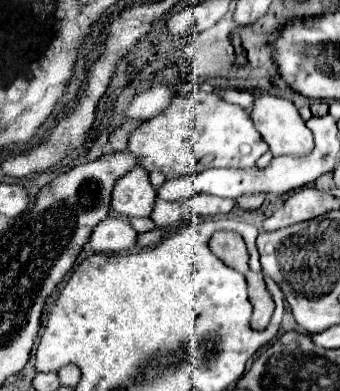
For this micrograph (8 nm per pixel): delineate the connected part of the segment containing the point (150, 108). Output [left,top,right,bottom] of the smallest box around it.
[124,86,174,122]

